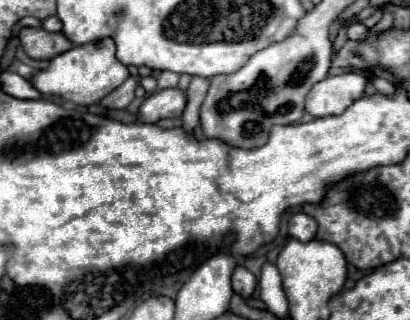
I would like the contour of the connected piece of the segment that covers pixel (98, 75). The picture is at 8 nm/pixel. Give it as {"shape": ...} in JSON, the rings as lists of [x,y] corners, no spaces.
{"shape":[[[107,37],[97,43],[75,45],[73,49],[57,55],[55,59],[51,59],[49,69],[39,71],[31,83],[43,95],[59,95],[75,105],[93,105],[99,103],[105,95],[109,95],[113,89],[117,89],[127,77],[129,71],[125,65],[121,65],[121,61],[117,61],[115,43]]]}

